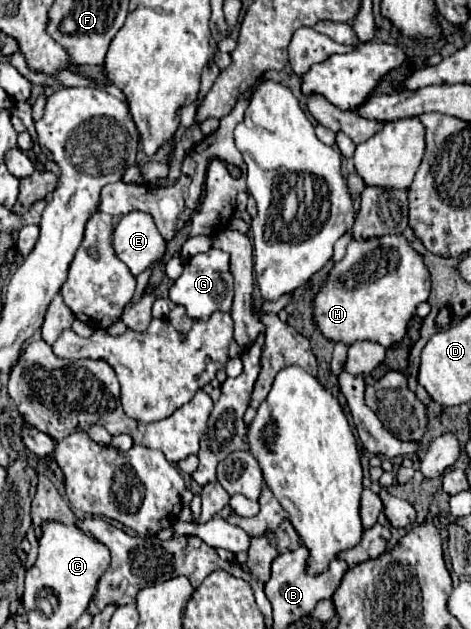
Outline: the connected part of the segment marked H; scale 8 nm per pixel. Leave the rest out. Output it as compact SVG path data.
M402 235L352 241L346 257L334 263L312 299L314 323L332 343L352 345L354 341L374 341L390 347L402 341L408 319L428 295L430 277L426 275L426 265Z

